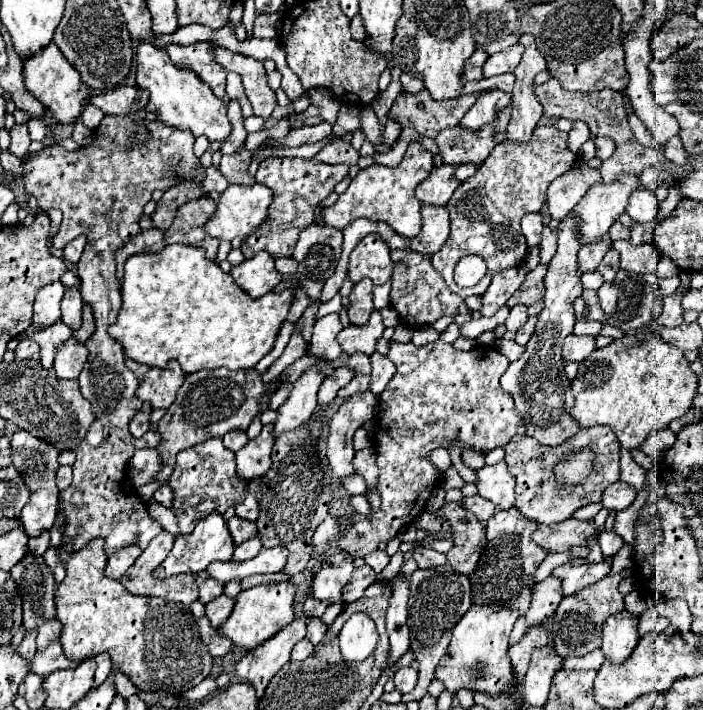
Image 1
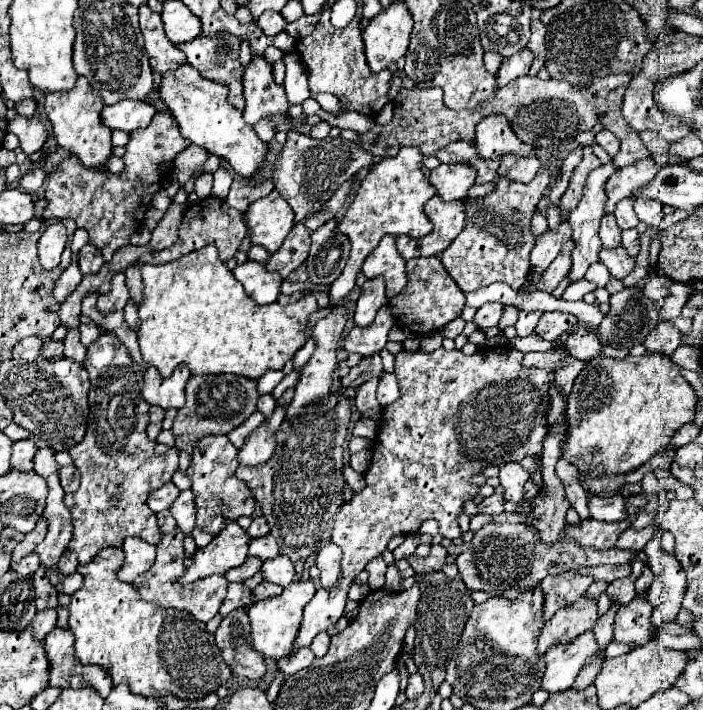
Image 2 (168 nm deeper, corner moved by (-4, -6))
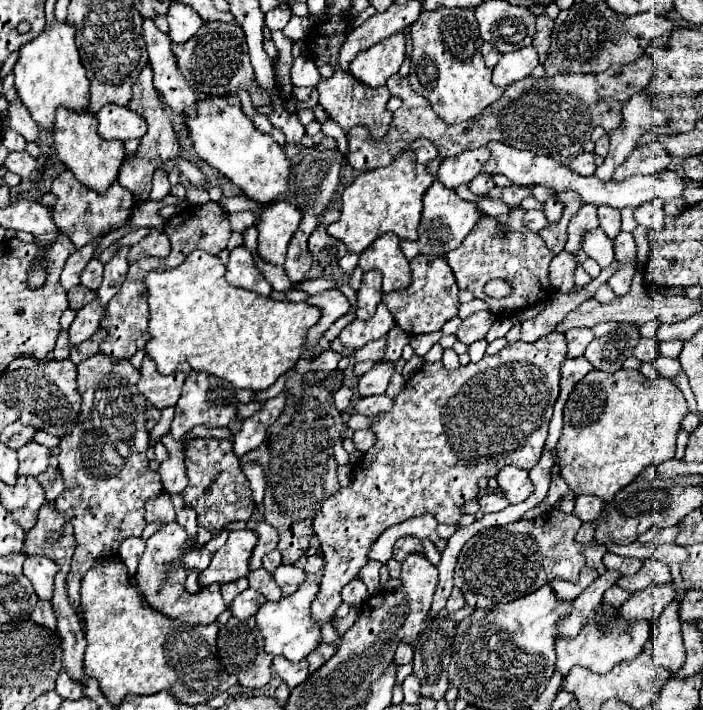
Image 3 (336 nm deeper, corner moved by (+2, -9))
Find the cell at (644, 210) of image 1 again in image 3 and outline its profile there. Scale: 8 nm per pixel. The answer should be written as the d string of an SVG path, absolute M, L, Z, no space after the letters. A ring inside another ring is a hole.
M649 200L647 204L635 208L635 220L651 232L663 230L663 216L663 200Z

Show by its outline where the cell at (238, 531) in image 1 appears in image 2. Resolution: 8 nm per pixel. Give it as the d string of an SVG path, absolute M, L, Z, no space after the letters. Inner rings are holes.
M263 535L263 537L255 537L249 541L249 555L257 555L263 561L265 559L273 559L279 555L279 547L275 537L271 535Z

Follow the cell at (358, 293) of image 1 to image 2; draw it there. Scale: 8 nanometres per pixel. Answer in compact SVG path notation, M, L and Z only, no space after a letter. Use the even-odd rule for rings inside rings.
M381 277L365 281L361 289L361 297L357 301L355 309L355 325L359 327L369 327L375 319L375 313L387 303L385 299L385 281Z

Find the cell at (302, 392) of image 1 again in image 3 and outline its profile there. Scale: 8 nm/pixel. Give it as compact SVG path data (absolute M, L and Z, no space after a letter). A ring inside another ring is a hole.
M325 290L319 294L313 294L307 298L307 304L313 304L317 308L323 310L323 316L319 318L319 322L309 330L307 336L307 346L305 346L305 356L311 356L319 338L325 334L325 330L343 314L347 314L349 310L349 300L339 292L339 290Z

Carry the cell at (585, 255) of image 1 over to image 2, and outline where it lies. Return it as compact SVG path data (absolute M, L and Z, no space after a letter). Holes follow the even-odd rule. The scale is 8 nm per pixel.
M603 215L599 237L601 237L603 249L615 249L621 245L621 229L617 227L613 215Z

